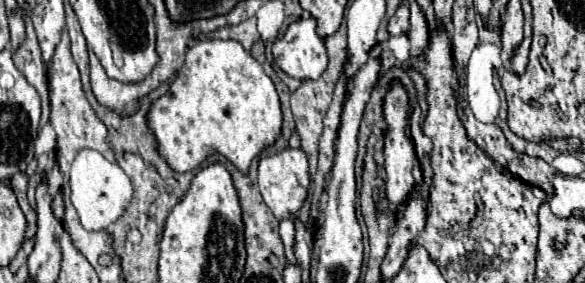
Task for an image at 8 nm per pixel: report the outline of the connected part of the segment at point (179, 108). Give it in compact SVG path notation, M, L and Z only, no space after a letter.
M198 40L186 52L184 66L176 72L168 92L150 104L146 114L148 128L156 140L156 152L174 172L190 172L208 156L222 154L242 174L248 174L252 160L282 136L282 110L274 82L236 40Z

